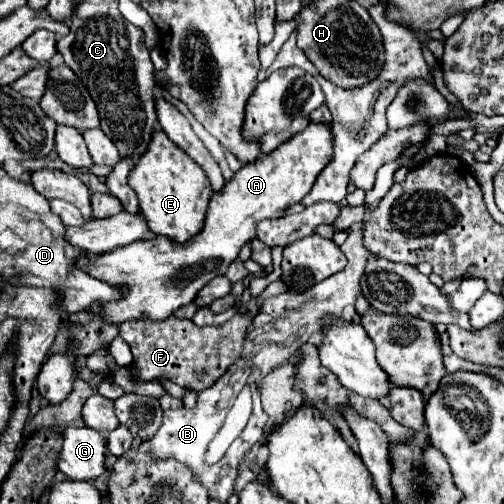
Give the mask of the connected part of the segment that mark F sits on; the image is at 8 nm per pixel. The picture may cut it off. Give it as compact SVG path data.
M234 314L234 318L222 326L196 326L192 320L180 320L176 316L160 320L160 324L152 324L152 320L130 320L128 324L120 324L120 338L130 346L134 354L136 374L142 380L166 378L180 384L182 388L200 392L210 384L214 384L228 370L228 364L234 364L240 358L244 344L244 330L248 328L248 322L252 322L252 318L242 318L240 314Z

